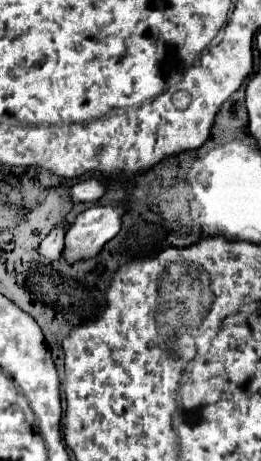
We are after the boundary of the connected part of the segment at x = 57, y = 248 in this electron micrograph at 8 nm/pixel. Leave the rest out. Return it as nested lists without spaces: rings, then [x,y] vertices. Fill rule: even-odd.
[[[57,224],[49,236],[41,242],[39,254],[41,254],[41,262],[51,262],[55,258],[61,256],[63,252],[63,244],[65,244],[65,234],[67,234],[67,226],[65,224]]]

